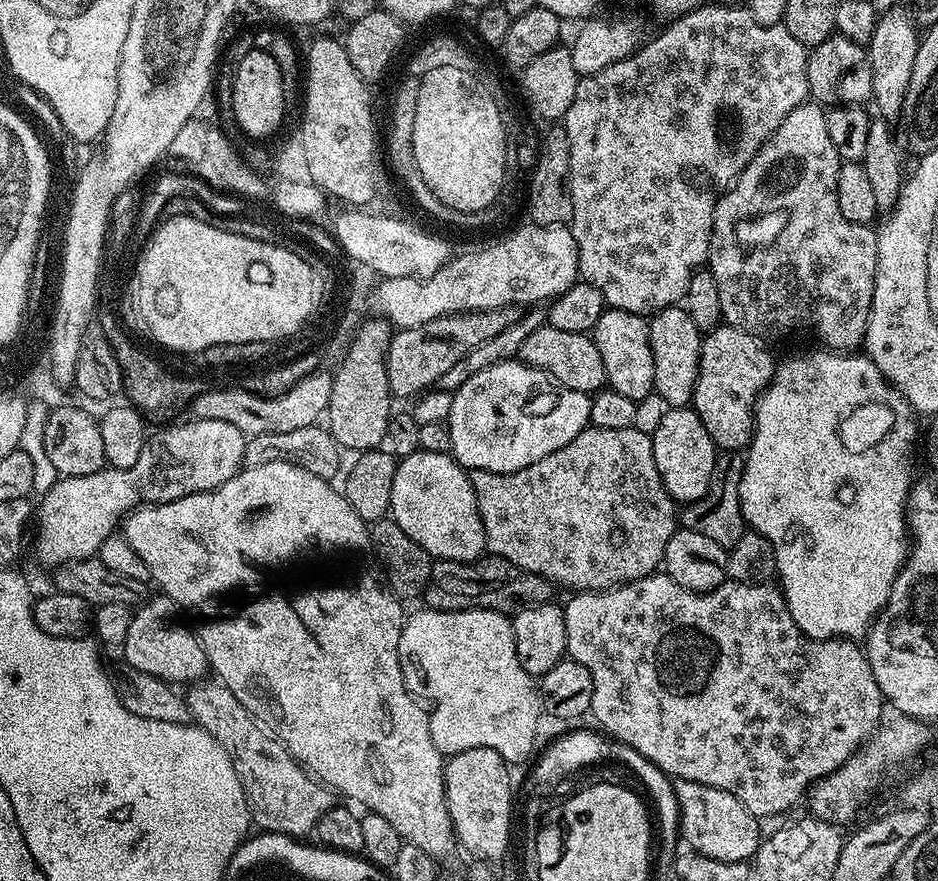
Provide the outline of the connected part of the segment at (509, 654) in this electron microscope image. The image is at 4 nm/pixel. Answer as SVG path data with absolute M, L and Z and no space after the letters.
M425 607L423 611L413 616L411 613L404 621L398 638L398 662L408 691L419 694L430 705L428 721L434 746L438 746L445 757L486 746L490 750L498 750L498 754L509 762L526 759L536 744L542 705L537 681L526 674L518 662L511 619L505 613L490 610L439 612Z

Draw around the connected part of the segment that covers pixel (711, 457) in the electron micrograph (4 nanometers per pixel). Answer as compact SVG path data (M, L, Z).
M691 406L669 407L651 438L654 463L658 465L658 474L673 500L686 505L702 498L714 474L718 449L710 434L706 434L706 426L702 426L702 418L698 418L696 409Z

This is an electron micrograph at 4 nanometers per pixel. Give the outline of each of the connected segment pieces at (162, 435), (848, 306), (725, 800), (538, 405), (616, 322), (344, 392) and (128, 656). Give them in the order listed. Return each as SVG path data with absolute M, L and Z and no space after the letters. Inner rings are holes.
M189 419L189 424L173 423L171 426L161 427L147 437L142 446L141 454L138 462L128 469L118 469L111 466L105 466L102 470L98 470L94 474L86 474L85 476L65 476L57 479L57 484L49 490L44 496L44 501L38 504L38 524L40 520L40 533L36 536L36 556L44 564L57 566L59 564L73 563L75 560L90 559L95 557L100 551L102 542L107 536L113 535L117 531L118 525L123 521L124 517L132 511L133 508L139 508L145 504L165 504L166 502L174 502L178 498L186 498L190 494L198 494L199 492L213 492L215 488L220 488L222 482L226 482L230 478L234 478L241 468L245 467L244 451L248 445L248 440L242 430L238 430L238 426L230 426L230 422L222 422L221 420L198 420Z
M805 102L799 104L789 116L784 119L782 126L778 126L778 130L772 137L767 140L756 152L756 157L746 166L746 170L742 170L740 179L728 189L727 192L721 196L716 209L714 210L714 222L712 223L712 245L708 251L708 258L706 261L707 267L714 274L714 282L718 282L718 295L722 297L722 314L724 315L723 323L734 326L738 330L742 330L746 334L755 336L757 338L765 338L769 336L770 339L776 340L779 336L792 336L795 332L809 332L812 336L817 336L821 340L825 349L834 352L856 352L857 349L863 345L864 335L866 334L866 326L870 318L870 302L874 294L874 274L876 273L876 263L878 262L878 246L876 245L876 233L867 224L859 224L858 222L849 222L844 215L842 209L838 207L838 170L842 163L838 150L834 150L834 142L830 142L830 133L826 130L826 118L824 117L825 109L815 102Z
M676 780L674 785L680 807L679 835L684 844L686 842L692 847L689 849L695 855L731 864L753 859L762 841L761 821L750 814L750 810L746 810L746 806L742 806L734 794L726 794L726 790L689 780Z
M519 359L503 360L474 374L470 382L452 393L452 405L446 421L452 442L451 455L466 470L517 472L526 466L534 466L534 462L542 462L542 458L554 454L554 450L562 450L562 446L589 427L591 405L592 396L589 393L557 384L542 370L521 364Z
M605 307L590 335L598 346L598 354L602 354L606 384L611 391L626 394L626 398L634 401L640 401L654 392L654 354L650 350L648 320L645 317Z
M372 319L359 325L348 352L339 361L340 369L334 372L326 413L328 431L341 449L348 451L349 448L352 454L379 449L387 441L388 423L394 411L394 397L388 385L388 371L384 361L388 357L388 343L394 332L383 319Z
M149 599L131 613L122 645L123 663L134 666L134 670L142 670L142 674L150 674L173 686L191 686L203 681L209 675L210 669L204 647L200 644L200 637L191 627L187 628L176 621L175 614L177 615L178 609L171 600L159 599Z

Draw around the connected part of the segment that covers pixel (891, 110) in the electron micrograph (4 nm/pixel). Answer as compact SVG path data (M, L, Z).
M892 8L889 12L881 11L874 34L866 46L870 70L874 74L871 103L876 104L877 110L880 111L877 113L889 122L895 121L895 116L897 119L903 113L906 90L910 90L910 74L914 74L914 58L922 39L913 13L905 8Z

